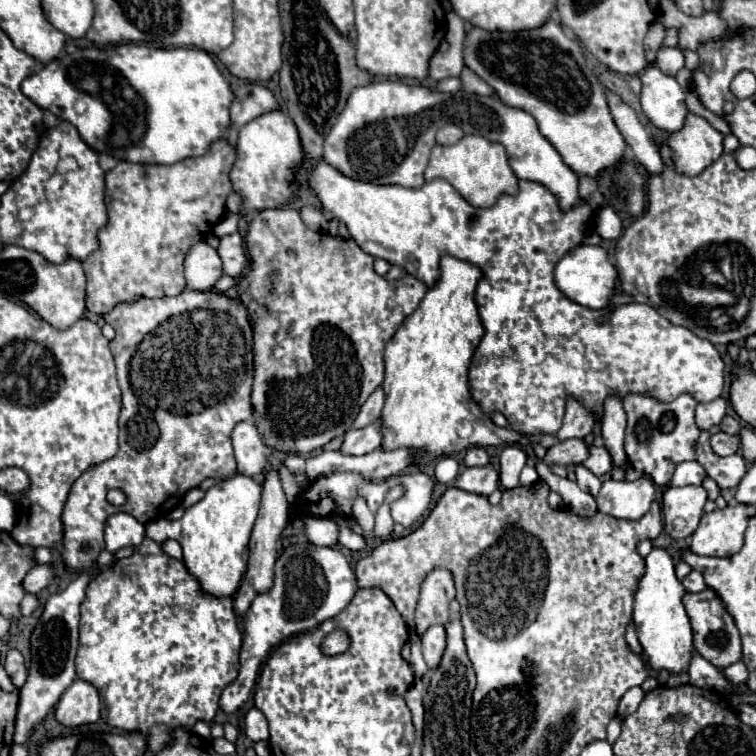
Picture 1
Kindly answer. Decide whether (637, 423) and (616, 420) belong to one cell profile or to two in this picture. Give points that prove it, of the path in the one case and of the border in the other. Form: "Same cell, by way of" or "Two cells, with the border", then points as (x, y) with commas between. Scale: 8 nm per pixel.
Two cells, with the border (623, 398), (623, 406), (626, 410), (627, 415), (624, 449), (626, 455), (628, 456), (629, 466)

